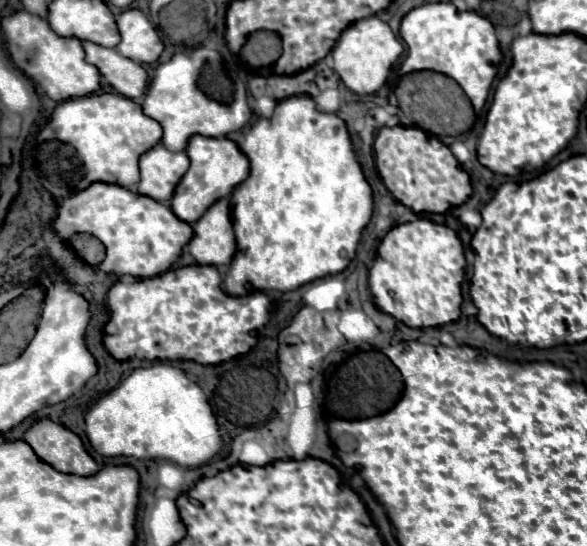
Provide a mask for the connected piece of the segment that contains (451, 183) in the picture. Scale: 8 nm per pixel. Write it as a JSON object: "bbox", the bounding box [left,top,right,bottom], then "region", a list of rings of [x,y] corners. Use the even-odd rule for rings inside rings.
{"bbox":[372,126,472,214],"region":[[[384,126],[384,128],[378,130],[372,148],[374,148],[374,162],[376,162],[376,168],[382,176],[384,186],[400,204],[408,206],[416,214],[418,212],[438,212],[438,214],[446,212],[448,208],[464,204],[468,200],[468,196],[472,194],[470,178],[462,170],[458,160],[452,156],[450,148],[444,146],[438,138],[434,140],[428,132],[424,132],[420,128],[414,128],[414,126]]]}

